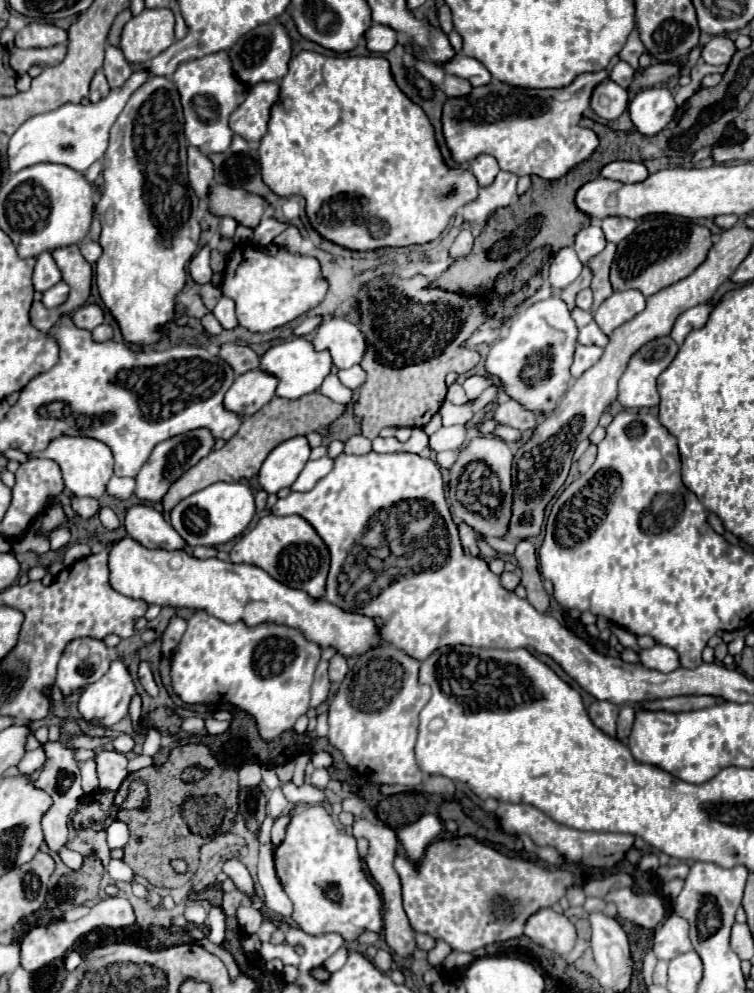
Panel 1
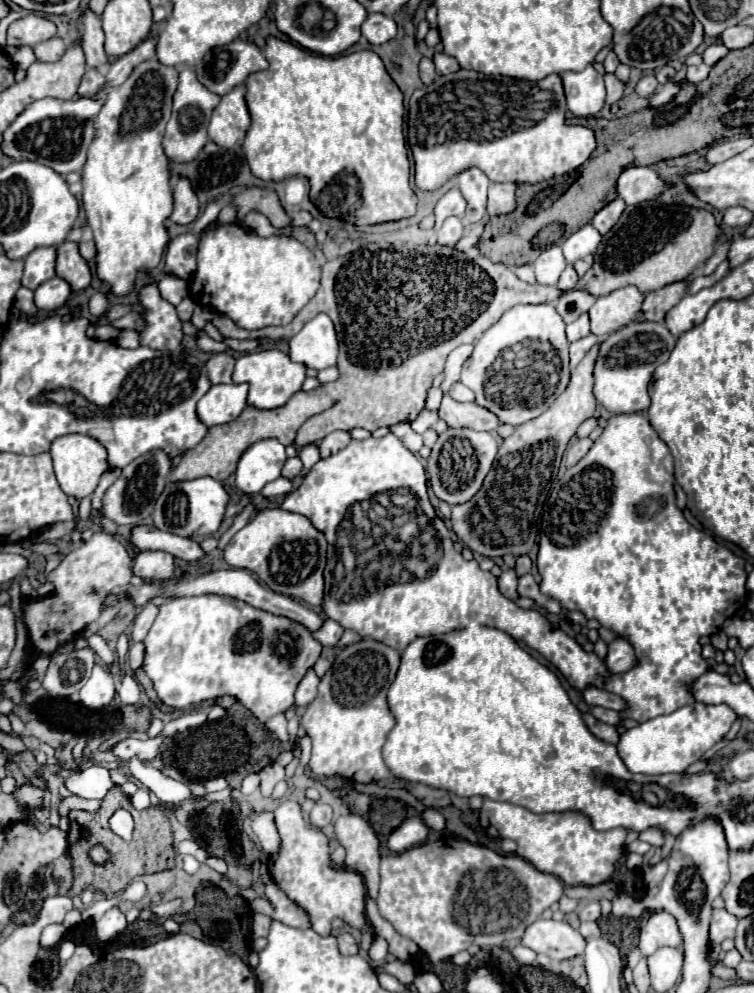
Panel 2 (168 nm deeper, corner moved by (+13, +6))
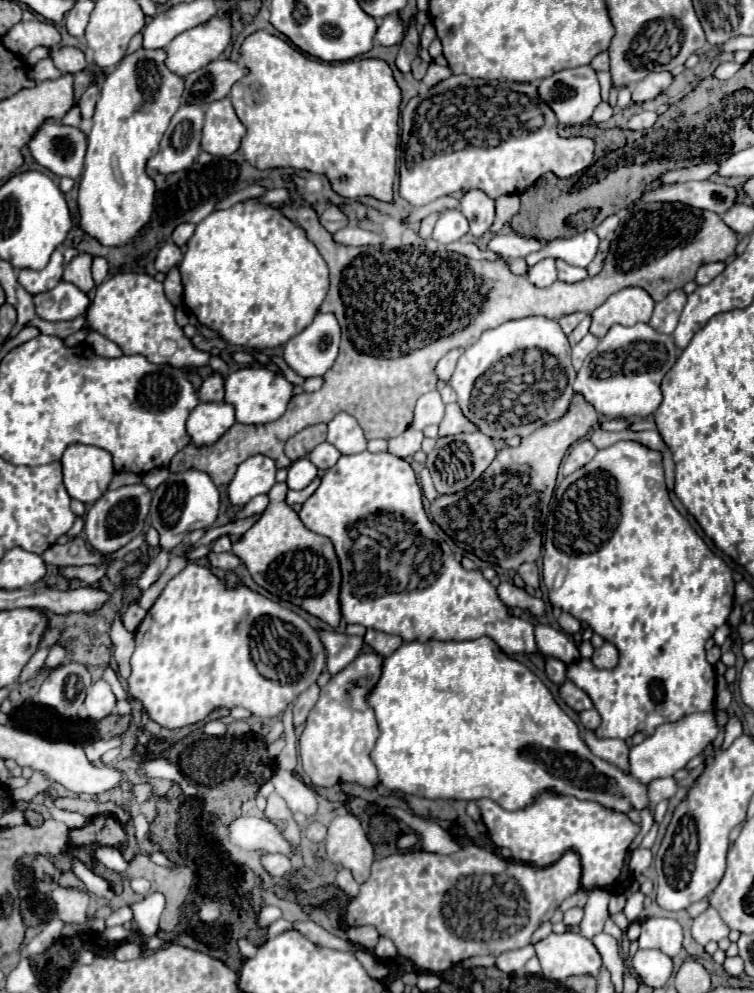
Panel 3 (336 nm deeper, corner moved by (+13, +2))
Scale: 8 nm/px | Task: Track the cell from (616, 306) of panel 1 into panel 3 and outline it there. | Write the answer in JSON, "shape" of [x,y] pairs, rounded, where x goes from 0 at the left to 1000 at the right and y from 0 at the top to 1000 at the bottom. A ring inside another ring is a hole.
{"shape":[[[828,290],[812,296],[798,308],[785,314],[782,334],[801,340],[812,326],[841,328],[846,324],[859,324],[867,312],[867,302],[851,290]]]}

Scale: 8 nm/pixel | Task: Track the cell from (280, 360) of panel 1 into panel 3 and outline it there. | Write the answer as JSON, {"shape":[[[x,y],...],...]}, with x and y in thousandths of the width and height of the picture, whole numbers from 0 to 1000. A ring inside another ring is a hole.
{"shape":[[[321,371],[316,375],[308,375],[300,383],[297,383],[297,391],[300,391],[300,399],[297,405],[310,409],[310,419],[313,425],[318,427],[355,427],[369,423],[379,409],[382,403],[387,401],[387,387],[374,379],[374,377],[363,377],[355,371]]]}

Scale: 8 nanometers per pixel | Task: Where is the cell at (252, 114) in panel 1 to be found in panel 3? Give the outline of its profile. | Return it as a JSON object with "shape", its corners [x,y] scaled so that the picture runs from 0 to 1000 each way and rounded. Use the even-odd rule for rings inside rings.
{"shape":[[[305,99],[276,105],[268,129],[268,151],[284,157],[305,157],[318,149],[318,141],[326,135],[324,125],[316,121]]]}

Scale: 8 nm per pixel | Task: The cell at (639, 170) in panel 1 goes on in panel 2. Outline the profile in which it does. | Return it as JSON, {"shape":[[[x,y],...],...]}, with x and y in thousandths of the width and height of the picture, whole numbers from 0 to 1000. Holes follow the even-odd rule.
{"shape":[[[836,167],[828,169],[817,181],[817,195],[830,205],[846,205],[878,195],[883,189],[881,181],[873,179],[862,167]]]}

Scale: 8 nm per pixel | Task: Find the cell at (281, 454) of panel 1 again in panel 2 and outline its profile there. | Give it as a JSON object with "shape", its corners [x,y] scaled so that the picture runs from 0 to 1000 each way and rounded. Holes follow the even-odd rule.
{"shape":[[[345,443],[318,461],[313,471],[313,489],[326,497],[342,497],[355,485],[374,477],[379,449],[371,443]]]}

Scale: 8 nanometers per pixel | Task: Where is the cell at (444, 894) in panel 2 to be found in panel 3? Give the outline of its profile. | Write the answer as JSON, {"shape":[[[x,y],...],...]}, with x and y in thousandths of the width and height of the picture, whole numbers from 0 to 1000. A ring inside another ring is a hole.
{"shape":[[[618,852],[594,862],[549,856],[512,862],[493,870],[491,884],[477,890],[475,902],[459,912],[456,928],[462,933],[496,933],[504,943],[523,949],[531,963],[546,967],[554,975],[578,981],[626,963],[666,961],[700,953],[711,935],[729,926],[732,918],[751,904],[772,896],[769,882],[769,864],[759,856],[724,874],[676,868],[637,852]]]}

